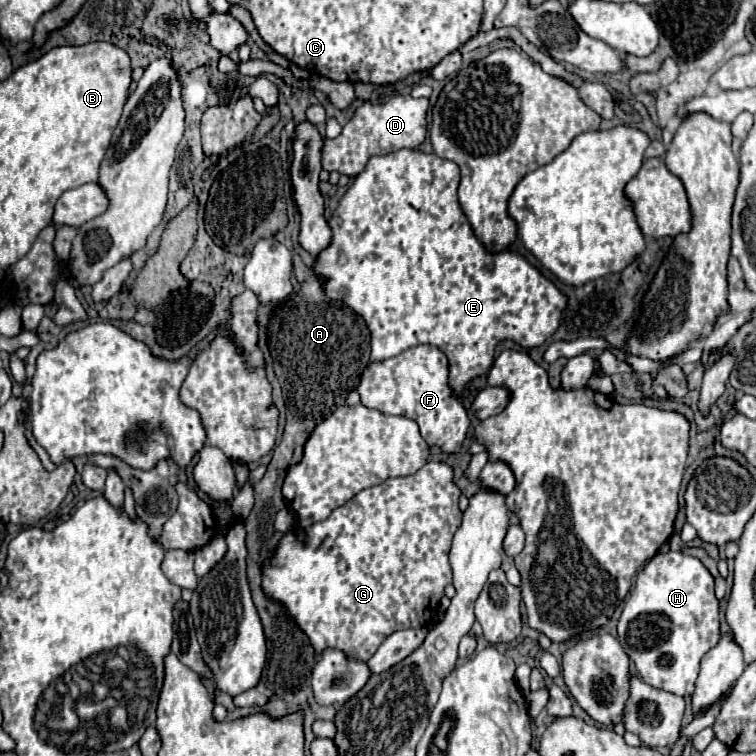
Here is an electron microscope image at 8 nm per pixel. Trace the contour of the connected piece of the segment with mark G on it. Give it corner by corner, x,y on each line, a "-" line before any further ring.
429,461
425,463
415,475
407,475
407,477
393,477
383,481
381,485
363,489
361,493
357,493
353,499
349,499
345,505
337,507
325,521
313,523
309,527
303,529
305,539
299,539
297,533
285,533
277,545
277,549
273,551
273,557
269,557
269,561
265,561
263,569
261,569
261,589
265,589
265,597
269,597
271,601
281,601
281,605
285,605
285,611
289,613
289,617
293,617
293,621
297,621
299,629
309,637
317,657
321,657
321,653
325,649
339,649
343,651
349,659
355,661
369,661
369,657
373,657
373,653
377,651
377,647
395,631
401,629
409,629
409,627
423,627
431,621
433,613
439,607
439,599
443,597
443,589
445,585
451,583
451,567
449,567
449,549
451,549
451,539
455,535
455,531
461,525
461,509
459,509
459,495
461,491
457,489
457,485
453,483
453,469
445,463
435,463

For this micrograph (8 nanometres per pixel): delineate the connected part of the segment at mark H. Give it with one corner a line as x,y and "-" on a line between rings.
657,553
637,575
635,587
629,593
629,601
619,619
619,643
635,661
641,679
657,689
675,695
693,695
695,679
699,673
701,657
719,643
719,605
713,591
713,577
703,563
685,553

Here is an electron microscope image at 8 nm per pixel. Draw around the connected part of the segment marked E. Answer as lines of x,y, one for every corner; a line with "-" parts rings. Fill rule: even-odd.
399,149
389,155
371,157
369,163
365,165
365,169
353,179
347,193
339,199
335,215
329,219
329,227
333,233
331,243
315,257
313,273
321,281
321,285
325,285
325,295
329,299
343,301
347,307
351,307
357,315
361,315
365,319
369,333
371,333
371,363
385,361
385,359
395,357
397,353
401,353
409,347
421,345
421,343
435,345
449,357
449,387
455,397
461,397
465,391
465,385
471,379
485,375
489,371
489,367
493,365
493,359
495,359
495,345
499,341
513,339
521,347
531,349
531,347
541,345
545,339
549,339
549,335
553,335
555,329
559,327
559,317
567,305
567,297
549,279
545,279
533,265
529,265
519,253
513,253
513,251
487,253
485,247
481,245
481,241
473,235
473,229
471,229
465,213
461,211
461,205
457,199
457,187
459,187
457,163
441,159
435,153
423,153
419,149

